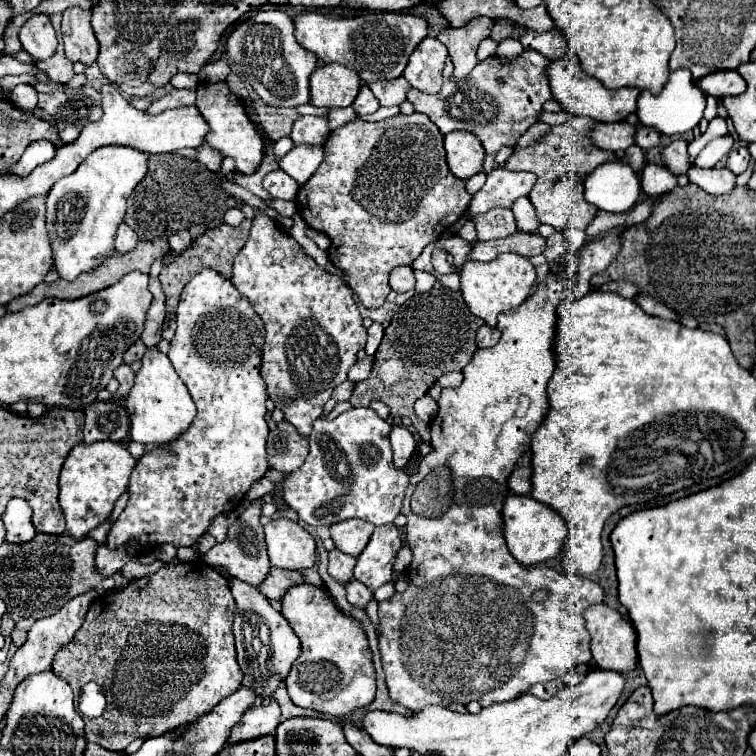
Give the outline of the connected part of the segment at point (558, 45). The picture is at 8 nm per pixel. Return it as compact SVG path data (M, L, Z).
M556 28L550 32L542 32L542 34L534 32L534 30L526 30L522 34L520 42L522 42L524 50L536 50L550 60L558 60L560 56L570 54L570 46L568 46L566 38Z

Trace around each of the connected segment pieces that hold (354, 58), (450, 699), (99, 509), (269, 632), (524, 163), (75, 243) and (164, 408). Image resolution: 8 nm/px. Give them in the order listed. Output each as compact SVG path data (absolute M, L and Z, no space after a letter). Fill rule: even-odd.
M304 12L294 18L296 42L324 62L338 62L358 72L370 84L402 76L412 50L426 38L424 18L400 12L370 12L364 16L340 16L338 12Z
M614 230L614 232L608 232L604 234L602 238L598 240L592 240L588 242L580 252L578 256L570 258L574 262L574 272L572 274L566 274L566 276L546 276L544 282L538 284L536 292L524 302L520 304L520 308L514 308L510 312L504 312L498 316L498 330L502 332L502 338L500 342L494 346L494 348L488 348L488 350L478 350L474 354L474 358L466 364L466 368L462 370L464 374L464 382L460 384L460 388L444 388L440 398L438 398L438 416L432 420L430 428L432 428L432 452L428 456L422 458L420 462L420 470L418 474L414 474L410 478L410 486L406 490L406 498L404 498L404 506L402 506L402 514L408 518L408 524L406 524L406 542L412 550L412 564L408 566L406 574L410 578L410 586L402 592L402 594L394 594L390 600L386 602L380 602L378 604L378 616L380 616L380 626L382 626L382 636L380 636L380 654L382 654L382 666L384 666L384 674L386 674L386 684L388 684L388 690L390 690L390 698L406 708L410 708L412 712L418 712L430 704L440 704L440 706L450 706L450 704L468 704L472 700L480 702L480 706L490 706L490 704L496 704L496 702L508 702L508 700L514 700L518 696L522 696L524 692L528 692L528 688L536 682L552 682L560 676L564 676L572 666L576 664L582 664L582 662L590 662L592 656L590 656L590 636L584 628L584 610L588 608L588 604L600 604L604 602L604 590L588 580L588 578L580 578L580 576L568 576L568 574L560 574L552 568L530 568L530 566L522 566L518 564L512 554L508 552L506 548L506 542L504 542L504 536L502 536L502 504L506 500L506 496L510 494L508 490L508 476L512 474L512 468L516 464L516 460L530 448L530 436L538 430L538 426L542 424L542 420L546 418L548 414L548 400L546 400L546 384L554 372L554 328L556 328L556 308L560 302L568 300L568 298L580 298L588 292L588 280L606 270L608 264L616 258L618 250L620 250L620 234L622 230ZM436 466L448 466L452 470L452 484L454 484L454 500L452 500L452 506L450 510L440 516L440 518L420 518L416 514L412 514L410 510L410 496L414 492L414 486L424 480L424 476L428 472L432 472ZM536 590L546 590L548 592L548 598L544 602L536 602L532 600L532 594Z
M82 442L70 450L60 472L60 506L66 518L66 530L74 540L82 540L92 528L108 520L114 502L128 488L134 466L136 460L120 442Z
M232 578L232 594L236 600L236 618L234 618L234 638L238 664L242 668L242 686L252 688L254 696L272 698L280 682L286 680L294 660L300 656L300 640L294 630L288 626L284 616L270 606L270 602L258 592L258 588Z
M574 116L570 122L562 126L552 126L552 132L548 132L540 142L536 142L530 148L520 148L516 146L514 152L508 156L504 168L512 172L534 172L536 174L536 184L530 192L530 202L534 204L538 218L542 224L550 224L554 228L576 228L584 230L590 220L596 214L596 208L584 200L584 194L568 180L570 170L578 170L582 178L586 178L588 172L592 172L598 164L606 160L614 160L614 152L604 152L598 150L596 146L590 144L588 132L596 126L598 122L592 118L580 118Z
M100 146L76 172L58 180L48 192L46 226L54 250L54 268L64 280L92 272L114 254L116 228L124 222L126 200L148 172L148 156L128 146Z
M158 348L146 350L142 358L142 368L136 374L136 382L126 398L126 408L130 414L130 438L142 444L170 444L176 436L190 428L196 416L196 406L188 394L184 382L178 378L166 354Z

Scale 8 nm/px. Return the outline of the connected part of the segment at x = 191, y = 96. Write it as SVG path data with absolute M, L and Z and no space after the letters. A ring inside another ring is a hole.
M172 90L160 100L154 100L154 104L148 108L150 114L164 112L166 108L178 108L178 106L190 106L196 102L196 90Z

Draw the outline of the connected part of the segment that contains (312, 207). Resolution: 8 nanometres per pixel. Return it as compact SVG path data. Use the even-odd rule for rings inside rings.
M414 112L414 114L410 114L410 116L398 114L398 116L392 116L392 118L386 118L386 120L382 120L382 122L374 122L374 124L372 124L372 122L364 122L364 120L360 120L360 118L354 118L354 120L348 122L346 126L340 126L340 128L336 128L336 130L330 132L328 140L324 142L324 152L326 152L326 154L324 154L322 164L320 164L318 170L312 174L312 178L300 188L300 192L298 192L298 196L296 196L296 210L298 210L298 214L306 220L306 224L308 224L310 228L314 228L316 232L322 232L322 234L326 234L326 236L330 238L328 258L330 258L330 262L332 262L336 268L340 268L340 270L344 272L346 284L356 292L356 296L358 296L358 300L362 302L362 306L366 306L366 308L370 308L370 310L380 308L380 306L384 304L386 296L390 294L390 286L388 286L388 274L390 274L390 270L394 270L396 266L410 266L410 264L422 254L422 250L424 250L428 244L432 244L434 240L438 240L438 238L446 232L446 228L452 226L452 224L466 212L466 208L470 206L472 196L466 192L464 180L456 178L456 176L450 172L448 164L446 164L446 152L444 152L444 136L442 136L442 132L436 128L436 124L434 124L428 116L418 114L418 112Z

